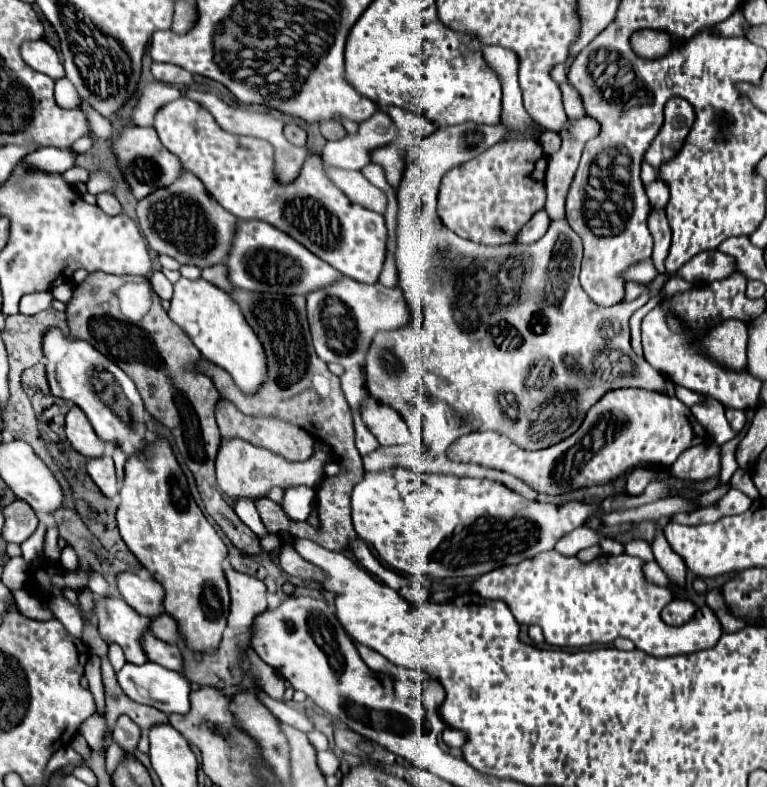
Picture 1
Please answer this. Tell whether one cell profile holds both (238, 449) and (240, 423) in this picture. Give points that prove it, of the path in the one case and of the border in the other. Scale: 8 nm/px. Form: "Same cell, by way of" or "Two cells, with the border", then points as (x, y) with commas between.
Two cells, with the border (221, 437), (236, 437), (246, 440), (246, 442), (250, 442), (254, 446), (261, 446), (276, 454), (280, 454), (289, 462), (292, 462)

